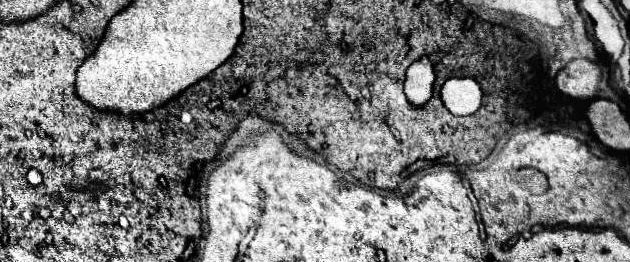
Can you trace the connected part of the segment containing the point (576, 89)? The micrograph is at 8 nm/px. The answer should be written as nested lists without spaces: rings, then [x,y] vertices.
[[[573,59],[555,77],[557,89],[573,99],[593,99],[597,93],[601,69],[587,59]]]

